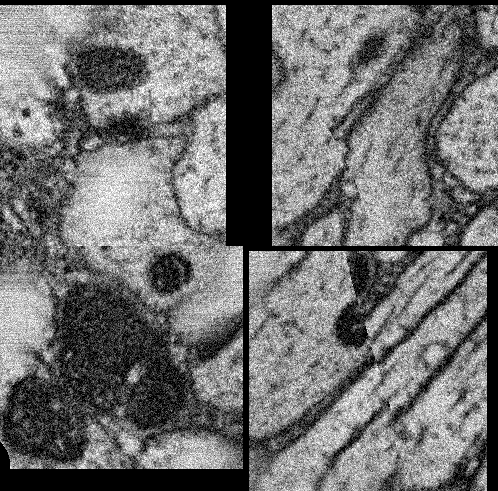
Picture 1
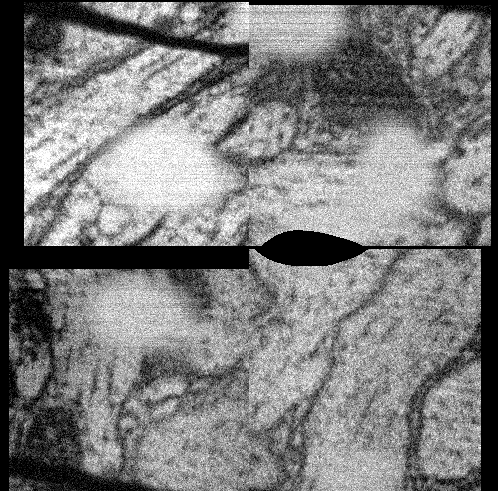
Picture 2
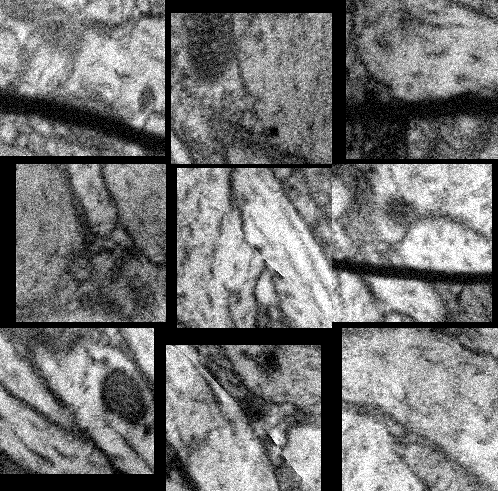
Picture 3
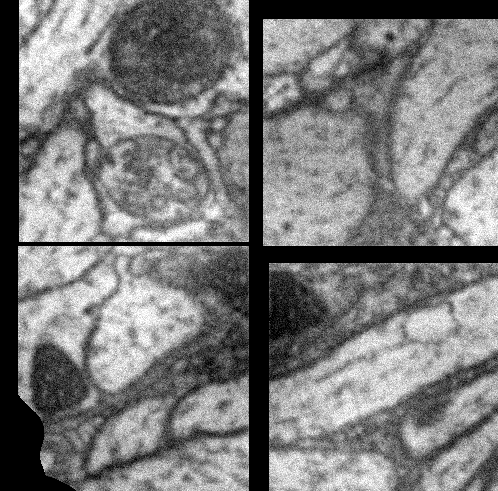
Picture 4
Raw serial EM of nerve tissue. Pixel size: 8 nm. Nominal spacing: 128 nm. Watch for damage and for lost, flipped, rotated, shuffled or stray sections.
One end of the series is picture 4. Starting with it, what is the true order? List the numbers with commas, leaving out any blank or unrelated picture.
4, 3, 2, 1

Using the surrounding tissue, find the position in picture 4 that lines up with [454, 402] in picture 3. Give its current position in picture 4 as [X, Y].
[452, 83]

